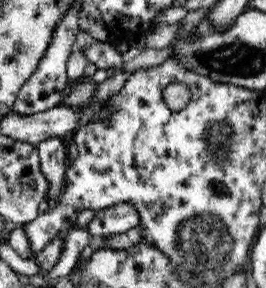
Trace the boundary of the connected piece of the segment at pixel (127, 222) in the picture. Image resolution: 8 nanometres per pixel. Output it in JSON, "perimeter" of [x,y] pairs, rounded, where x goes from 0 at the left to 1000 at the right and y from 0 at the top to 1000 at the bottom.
{"perimeter":[[[451,705],[368,729],[327,778],[342,823],[417,823],[519,788],[523,747],[492,705]]]}

